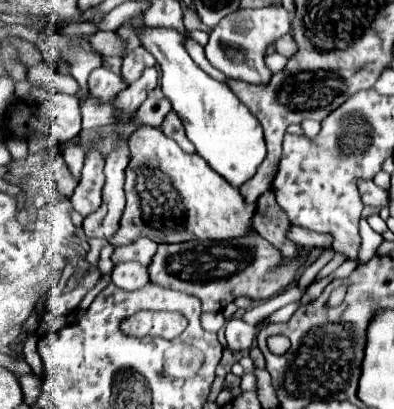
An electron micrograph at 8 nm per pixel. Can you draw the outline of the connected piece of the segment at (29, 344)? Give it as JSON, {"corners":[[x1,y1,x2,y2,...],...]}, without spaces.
{"corners":[[28,335,23,343,24,360,30,364,32,372,36,376,42,376,42,360,37,351,38,338,35,335]]}

